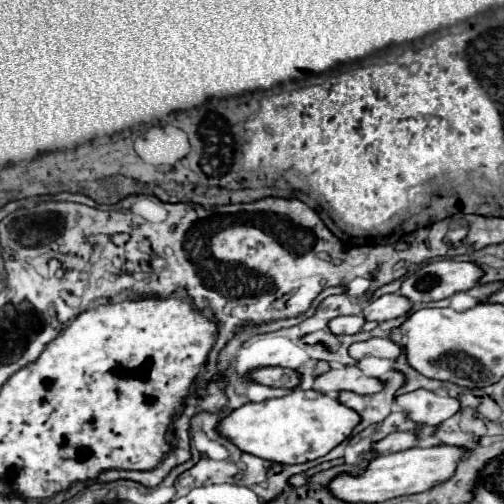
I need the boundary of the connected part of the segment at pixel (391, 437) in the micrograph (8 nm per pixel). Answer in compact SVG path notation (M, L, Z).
M405 431L405 433L389 433L381 441L375 441L371 447L375 453L381 455L381 453L395 453L395 451L409 449L415 443L417 443L417 435Z

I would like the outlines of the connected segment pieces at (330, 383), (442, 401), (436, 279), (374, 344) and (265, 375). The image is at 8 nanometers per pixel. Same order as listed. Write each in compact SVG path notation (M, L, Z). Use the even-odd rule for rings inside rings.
M343 367L343 369L329 369L327 373L317 375L313 389L319 393L355 391L359 395L371 395L381 391L383 383L375 377L363 375L357 367Z
M415 389L411 393L395 397L395 403L405 411L407 419L419 425L439 425L459 411L459 401L453 397L437 397L427 389Z
M443 259L435 263L427 263L409 275L399 293L407 297L411 303L421 301L439 301L451 297L459 291L469 291L479 283L483 271L475 263L463 263L453 259Z
M367 339L353 343L349 347L349 355L353 359L363 359L363 357L381 357L393 361L401 353L401 347L389 339Z
M259 367L259 369L249 371L245 377L259 383L259 385L269 385L269 387L293 389L299 385L297 371L283 369L283 367Z

